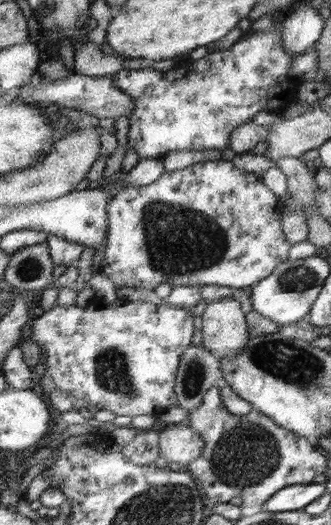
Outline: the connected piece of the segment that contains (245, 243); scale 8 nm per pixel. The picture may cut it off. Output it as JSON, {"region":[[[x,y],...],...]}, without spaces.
{"region":[[[223,158],[214,161],[207,160],[198,164],[193,164],[190,168],[179,171],[164,171],[164,174],[152,184],[147,185],[123,185],[118,181],[106,178],[103,180],[102,187],[107,187],[109,192],[109,201],[107,213],[109,218],[109,227],[107,230],[107,245],[103,256],[100,270],[108,276],[117,288],[131,287],[138,289],[154,290],[162,283],[167,283],[176,288],[176,286],[198,285],[218,285],[232,289],[249,290],[256,284],[262,282],[270,276],[275,268],[286,262],[291,255],[293,244],[288,240],[283,229],[283,214],[287,208],[282,199],[263,181],[261,174],[244,171],[236,168],[232,160]]]}

